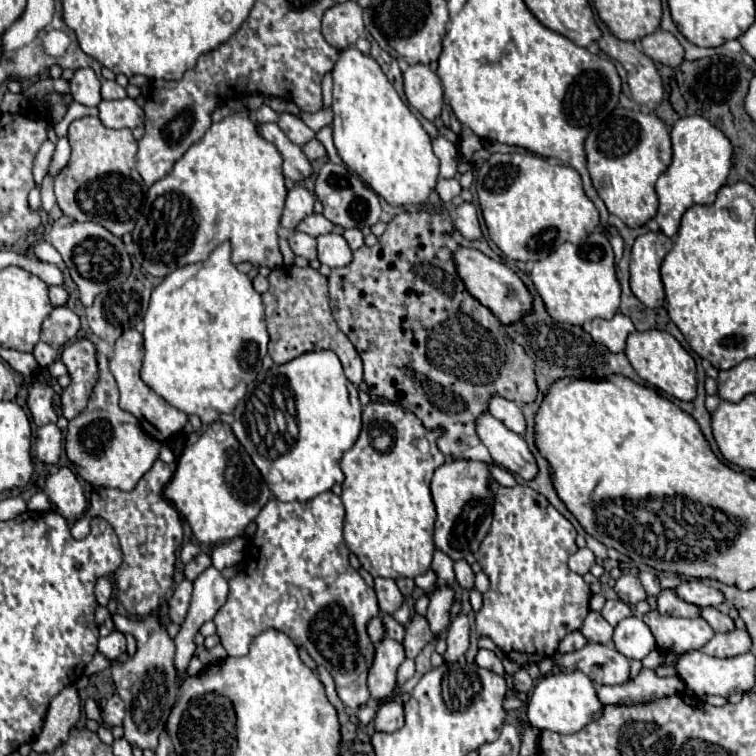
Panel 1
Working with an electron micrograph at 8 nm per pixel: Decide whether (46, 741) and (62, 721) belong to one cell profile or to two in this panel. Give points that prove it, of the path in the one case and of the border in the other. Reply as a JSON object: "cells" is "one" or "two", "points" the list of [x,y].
{"cells":"one","points":[[53,729]]}

